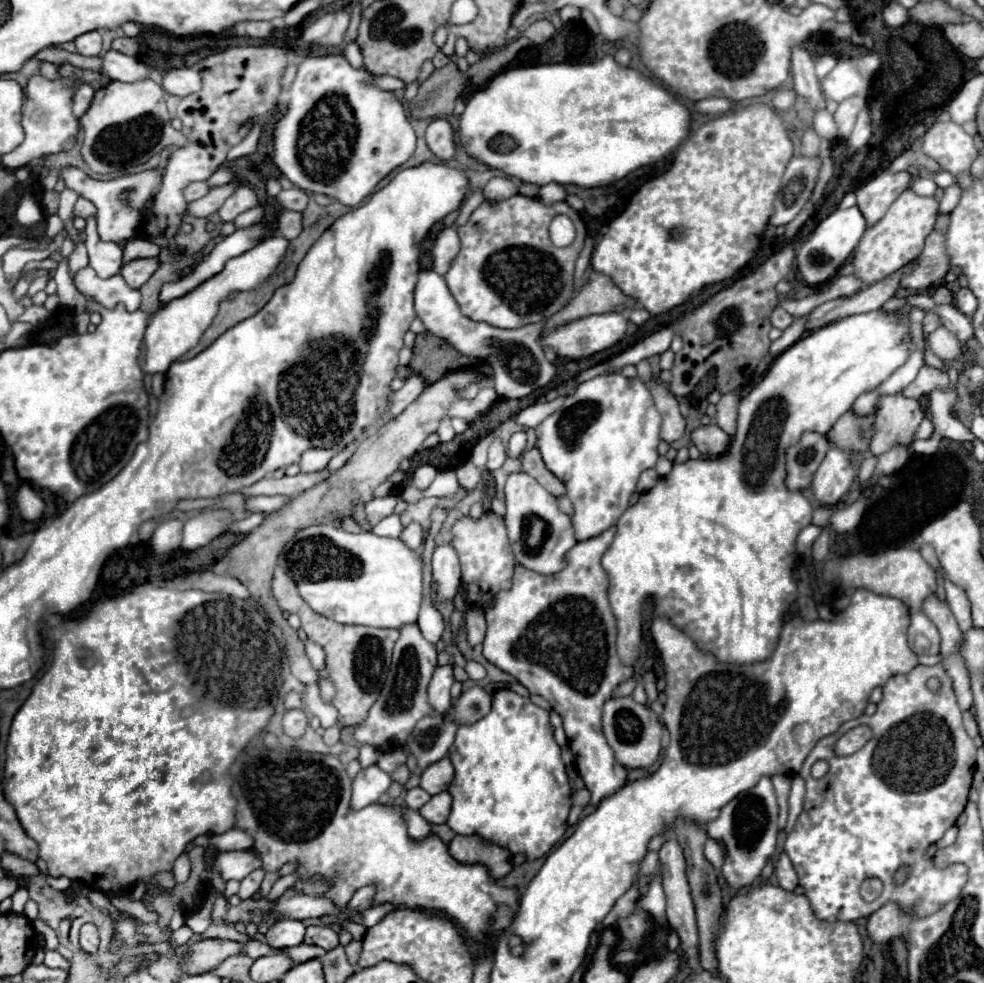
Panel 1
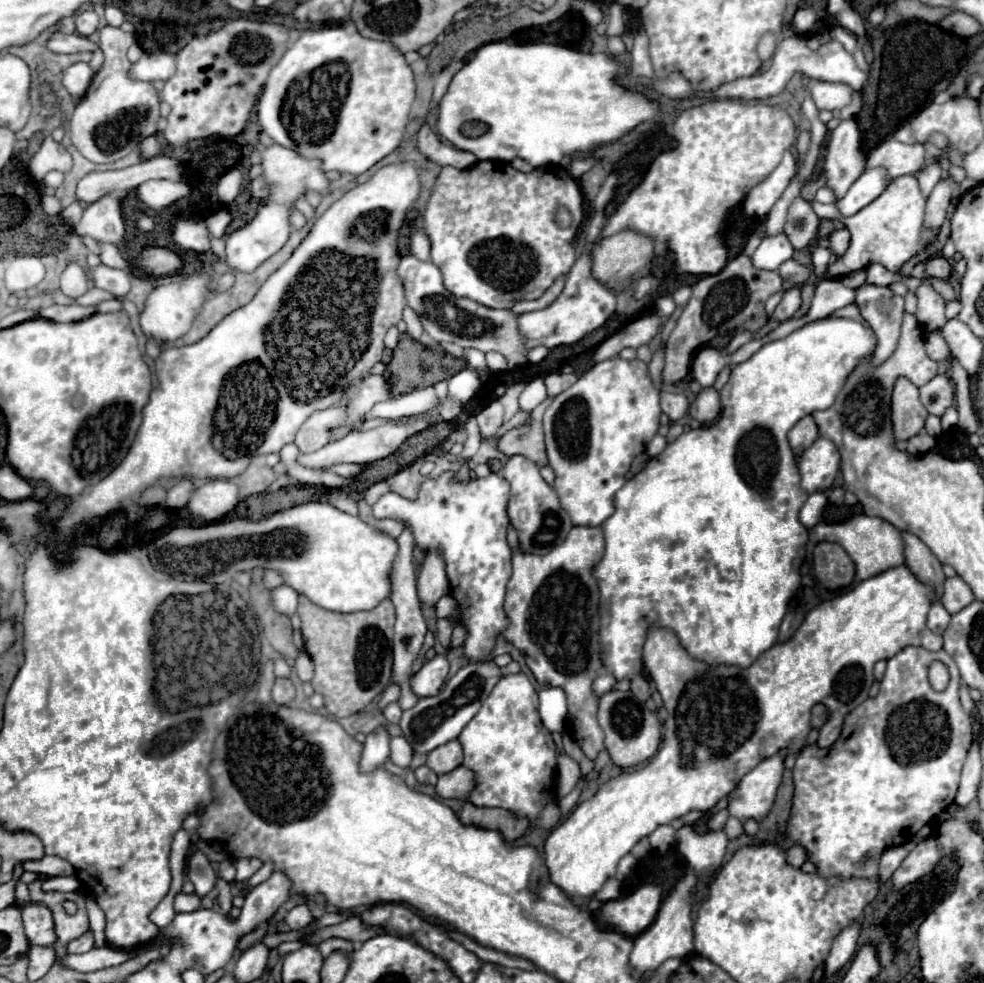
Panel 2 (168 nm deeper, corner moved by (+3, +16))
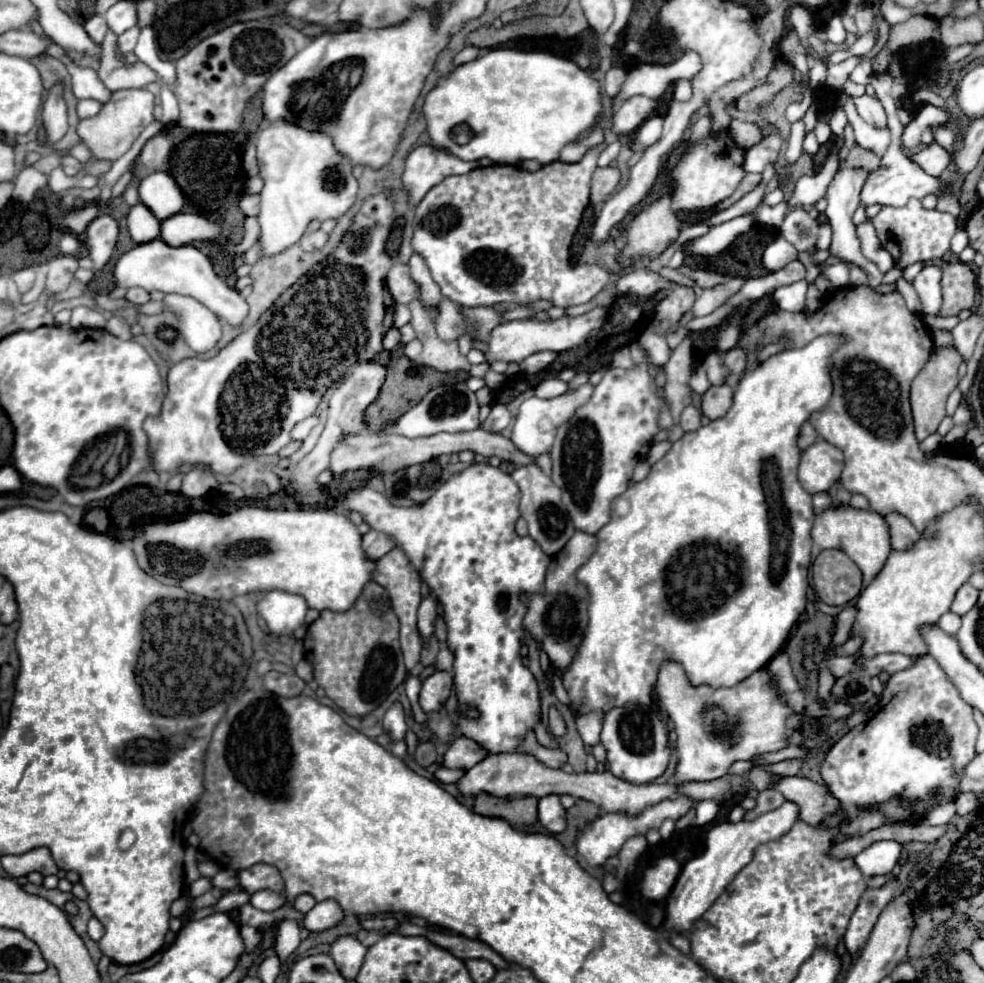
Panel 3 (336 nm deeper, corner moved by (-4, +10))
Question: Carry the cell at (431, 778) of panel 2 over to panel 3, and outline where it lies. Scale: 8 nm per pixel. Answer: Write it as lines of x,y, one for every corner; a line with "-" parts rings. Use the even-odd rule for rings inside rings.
441,766
441,768
435,772
435,778
437,778
439,782
443,782
443,784
451,784
451,782
461,780
463,774
465,774
463,768
445,768
445,766

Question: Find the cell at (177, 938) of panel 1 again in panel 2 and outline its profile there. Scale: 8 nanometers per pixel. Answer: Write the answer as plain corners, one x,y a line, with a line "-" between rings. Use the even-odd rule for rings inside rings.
178,894
174,900
176,912
194,912
200,906
200,898
196,894

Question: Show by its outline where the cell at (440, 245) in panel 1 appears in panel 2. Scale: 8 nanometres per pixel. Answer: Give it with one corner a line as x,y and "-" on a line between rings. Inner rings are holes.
424,228
416,230
412,234
412,242
410,242
410,252
414,256
418,256
420,260
430,260
430,238
424,232

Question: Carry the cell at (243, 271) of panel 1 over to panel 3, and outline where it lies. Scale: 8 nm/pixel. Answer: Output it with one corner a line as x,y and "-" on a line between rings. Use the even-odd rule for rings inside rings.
275,120
265,126
257,134
257,162
259,162
259,176
263,178
261,190
261,210
259,210
259,224
261,224
261,238
259,244
263,248
263,256
273,256
303,236
311,220
325,222
329,218
341,218
357,200
357,180
353,176
353,164
347,156
337,152
333,146
333,138
319,130
307,130
287,120

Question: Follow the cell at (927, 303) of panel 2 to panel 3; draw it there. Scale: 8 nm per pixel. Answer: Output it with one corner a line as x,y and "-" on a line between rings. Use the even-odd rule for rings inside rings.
939,266
923,268
913,280
913,288
919,294
923,312
925,314
939,314
939,308
941,308
941,268

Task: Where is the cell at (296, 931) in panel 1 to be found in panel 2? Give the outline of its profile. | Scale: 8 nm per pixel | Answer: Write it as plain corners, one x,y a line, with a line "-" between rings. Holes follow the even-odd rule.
294,906
286,916
284,922
290,926
290,930
302,930
312,922
312,914
308,910
308,906

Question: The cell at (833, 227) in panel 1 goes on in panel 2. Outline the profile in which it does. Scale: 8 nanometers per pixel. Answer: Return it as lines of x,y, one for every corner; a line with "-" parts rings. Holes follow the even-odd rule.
882,168
866,170
866,172
850,186
850,190
846,192
846,196
836,202
836,208
838,208
840,216
844,216
844,218
854,216
854,214
860,212
864,206
868,206
874,198
878,198
878,196
884,192
884,188
886,188
884,176
886,176
886,172
884,172

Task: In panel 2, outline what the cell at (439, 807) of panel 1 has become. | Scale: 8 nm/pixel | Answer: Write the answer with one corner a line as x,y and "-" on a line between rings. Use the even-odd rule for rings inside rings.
458,766
456,770
438,776
438,782
436,782
436,794
440,798
464,800
472,788
474,788
472,772
464,766

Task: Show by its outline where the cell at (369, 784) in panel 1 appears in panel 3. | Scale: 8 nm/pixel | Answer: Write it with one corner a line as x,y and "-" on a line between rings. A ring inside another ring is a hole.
399,702
391,704
389,710
385,712
385,716
383,716
383,728
389,732
389,736
391,736
393,742
405,738
405,732
407,732
405,710
403,710
403,706

